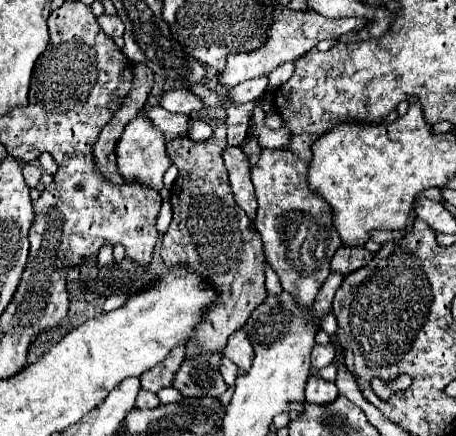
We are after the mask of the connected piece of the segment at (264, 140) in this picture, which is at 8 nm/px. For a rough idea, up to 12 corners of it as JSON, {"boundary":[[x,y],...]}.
{"boundary":[[259,129],[261,147],[283,147],[291,133],[287,129]]}

